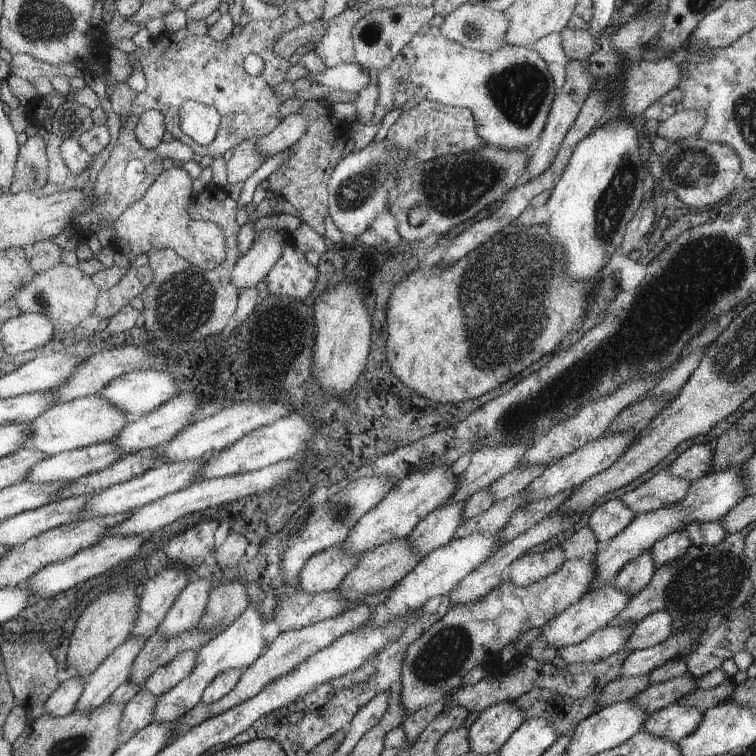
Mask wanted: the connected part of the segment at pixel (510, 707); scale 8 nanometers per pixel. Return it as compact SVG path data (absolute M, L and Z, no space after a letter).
M512 703L493 704L467 728L470 751L477 755L497 753L525 720L524 713Z

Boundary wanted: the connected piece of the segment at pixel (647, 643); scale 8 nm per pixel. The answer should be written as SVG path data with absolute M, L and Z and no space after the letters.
M656 611L647 616L633 628L628 640L623 644L623 649L631 653L664 642L670 635L675 634L672 629L673 621L673 617L664 611Z

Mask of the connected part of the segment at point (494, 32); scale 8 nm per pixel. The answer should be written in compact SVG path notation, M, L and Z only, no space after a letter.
M468 2L456 7L440 28L451 41L469 49L493 53L508 45L505 36L510 21L505 12Z

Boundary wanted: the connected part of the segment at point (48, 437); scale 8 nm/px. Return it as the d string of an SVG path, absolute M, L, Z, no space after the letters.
M102 396L76 398L70 402L59 403L34 418L32 422L28 422L30 436L22 444L22 449L40 450L46 455L58 455L94 444L110 443L122 432L128 421L130 418L124 416L124 412L120 412L114 404L110 404Z

